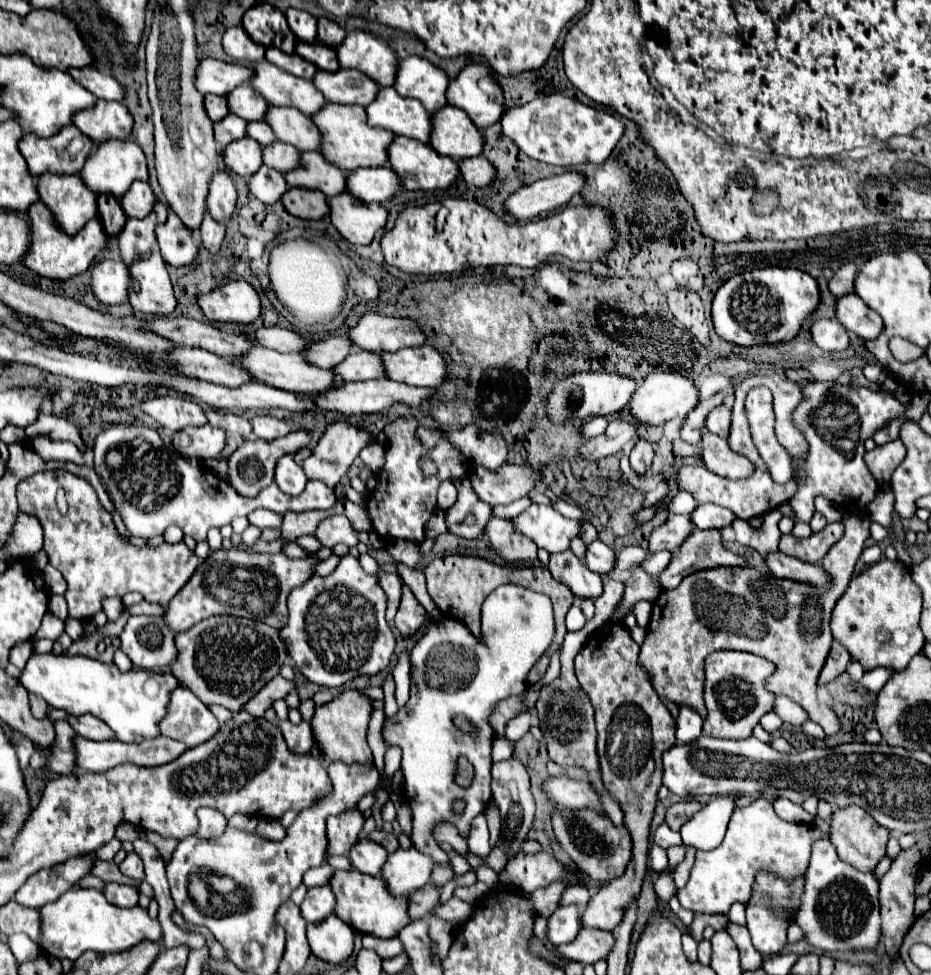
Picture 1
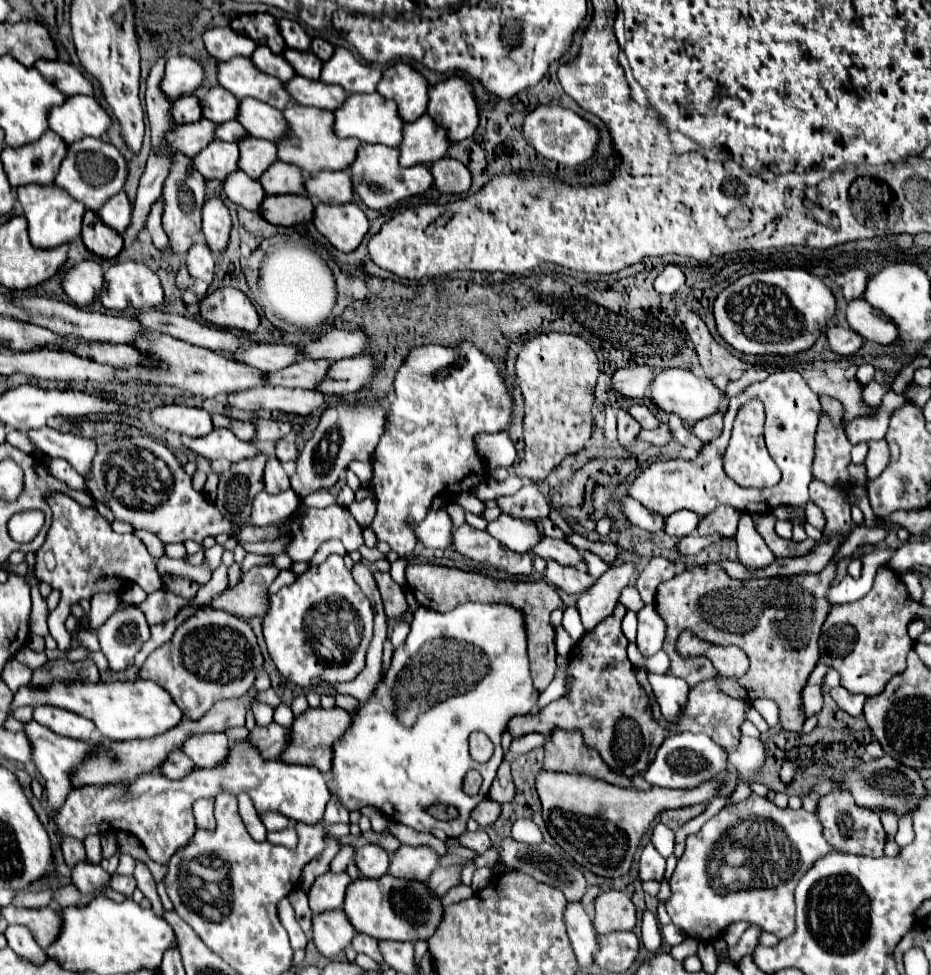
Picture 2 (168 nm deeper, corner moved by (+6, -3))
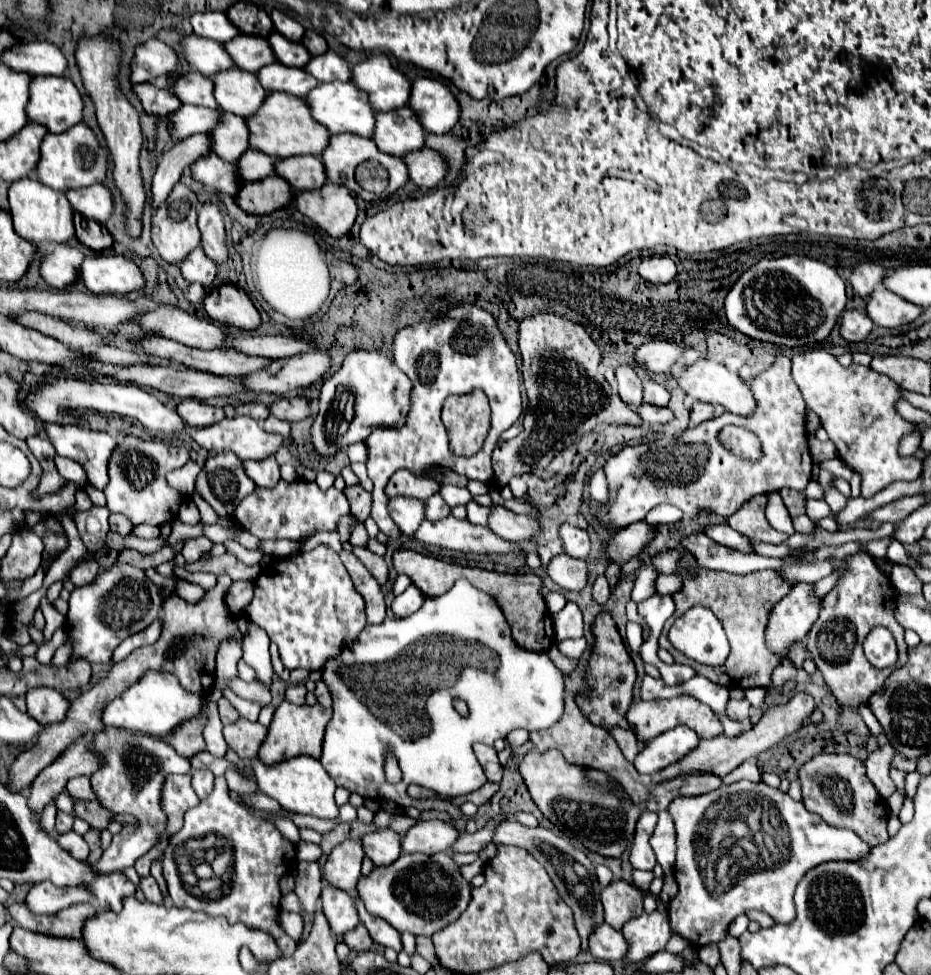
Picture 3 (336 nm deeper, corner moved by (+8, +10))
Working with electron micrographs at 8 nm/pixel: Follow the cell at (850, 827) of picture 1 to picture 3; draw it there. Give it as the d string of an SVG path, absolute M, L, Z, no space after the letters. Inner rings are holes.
M819 754L801 766L799 780L803 786L803 804L809 812L819 814L831 826L853 830L869 846L889 840L887 806L867 780L863 762L847 754Z

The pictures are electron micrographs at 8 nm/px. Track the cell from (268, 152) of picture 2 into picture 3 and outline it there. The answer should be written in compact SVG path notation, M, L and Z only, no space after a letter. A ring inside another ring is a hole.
M223 114L219 126L209 132L211 150L227 162L237 162L249 150L249 126L247 120L235 114Z

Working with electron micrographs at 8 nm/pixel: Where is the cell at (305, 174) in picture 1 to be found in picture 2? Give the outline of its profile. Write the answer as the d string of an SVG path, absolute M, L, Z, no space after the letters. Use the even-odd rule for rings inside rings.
M275 161L259 179L267 195L285 195L285 193L305 193L303 175L297 167L289 163Z

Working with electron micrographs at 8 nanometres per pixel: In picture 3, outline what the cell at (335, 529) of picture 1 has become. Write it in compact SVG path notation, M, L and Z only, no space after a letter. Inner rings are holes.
M279 480L275 488L257 488L253 494L243 498L243 502L239 502L235 510L235 522L261 540L287 538L295 542L305 542L317 532L337 530L339 518L347 516L349 512L349 502L345 494L337 488L329 488L327 492L323 492L315 482Z

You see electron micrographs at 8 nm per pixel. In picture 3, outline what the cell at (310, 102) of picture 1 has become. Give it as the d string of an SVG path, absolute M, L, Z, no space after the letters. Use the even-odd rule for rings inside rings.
M195 34L187 36L183 40L183 52L189 64L205 76L215 76L219 72L235 68L235 62L225 50L225 46L209 38L201 38Z

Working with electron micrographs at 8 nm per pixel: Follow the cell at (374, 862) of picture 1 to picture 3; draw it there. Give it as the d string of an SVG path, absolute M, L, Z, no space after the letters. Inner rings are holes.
M375 830L361 838L365 854L373 860L375 866L391 864L401 854L401 838L393 830Z

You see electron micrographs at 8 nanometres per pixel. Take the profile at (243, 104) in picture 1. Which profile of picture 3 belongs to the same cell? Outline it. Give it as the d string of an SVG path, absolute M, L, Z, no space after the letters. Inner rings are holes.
M189 72L189 74L179 76L179 80L173 86L173 92L179 96L183 104L219 108L219 104L215 102L213 90L215 90L213 80L199 72Z

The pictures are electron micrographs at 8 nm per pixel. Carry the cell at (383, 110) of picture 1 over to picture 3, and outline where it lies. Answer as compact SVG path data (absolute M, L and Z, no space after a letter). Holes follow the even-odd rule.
M327 82L327 84L319 84L315 86L315 90L311 90L311 94L307 94L305 102L311 108L311 116L323 124L325 128L329 128L331 134L343 134L343 132L351 132L351 134L359 134L363 138L371 138L373 130L375 130L375 110L367 98L367 92L361 92L353 82Z

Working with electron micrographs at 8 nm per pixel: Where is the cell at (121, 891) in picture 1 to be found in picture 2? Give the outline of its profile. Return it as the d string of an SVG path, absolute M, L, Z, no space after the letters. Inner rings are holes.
M85 861L71 869L71 879L77 883L79 891L97 891L109 883L109 873L101 865Z

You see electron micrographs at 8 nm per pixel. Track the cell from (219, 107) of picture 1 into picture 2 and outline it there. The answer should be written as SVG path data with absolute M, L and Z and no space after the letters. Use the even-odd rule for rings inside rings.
M185 95L185 97L173 99L173 103L171 103L171 119L173 119L175 125L199 121L201 119L199 99L195 95Z

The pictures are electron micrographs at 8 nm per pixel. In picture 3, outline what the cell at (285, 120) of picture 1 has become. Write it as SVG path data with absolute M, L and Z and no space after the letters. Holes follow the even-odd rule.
M233 68L211 78L215 82L217 104L231 114L241 118L253 116L265 102L267 90L259 86L257 74Z

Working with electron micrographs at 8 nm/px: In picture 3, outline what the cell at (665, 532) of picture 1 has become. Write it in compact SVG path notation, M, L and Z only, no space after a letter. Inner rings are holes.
M597 576L597 580L593 582L593 600L603 606L609 600L609 596L611 596L611 590L607 586L605 576Z

